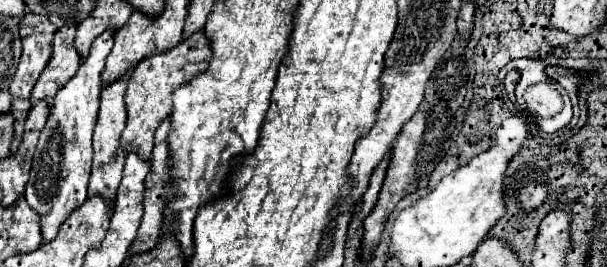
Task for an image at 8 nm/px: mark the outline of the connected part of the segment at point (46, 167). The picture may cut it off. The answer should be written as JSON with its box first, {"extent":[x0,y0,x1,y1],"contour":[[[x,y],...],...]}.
{"extent":[24,30,116,242],"contour":[[[106,30],[92,42],[90,54],[80,64],[78,72],[56,92],[48,122],[40,132],[24,196],[28,206],[32,206],[32,210],[36,210],[42,218],[44,242],[50,242],[56,236],[60,224],[68,218],[68,214],[78,208],[88,196],[86,190],[92,166],[92,130],[96,126],[100,106],[98,100],[102,90],[100,74],[104,70],[104,60],[114,44],[114,32],[116,30]]]}

